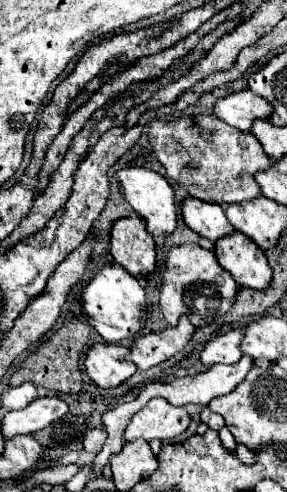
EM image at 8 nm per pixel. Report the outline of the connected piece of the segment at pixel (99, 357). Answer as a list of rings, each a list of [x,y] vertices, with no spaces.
[[[110,343],[92,345],[84,361],[88,377],[102,389],[114,389],[122,385],[136,373],[134,363],[126,359],[128,353],[130,349],[124,345],[110,345]]]

